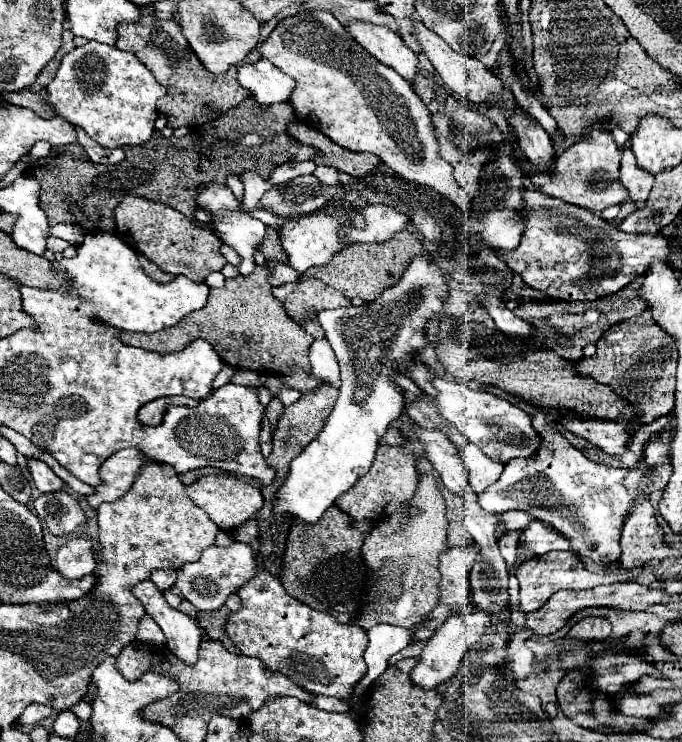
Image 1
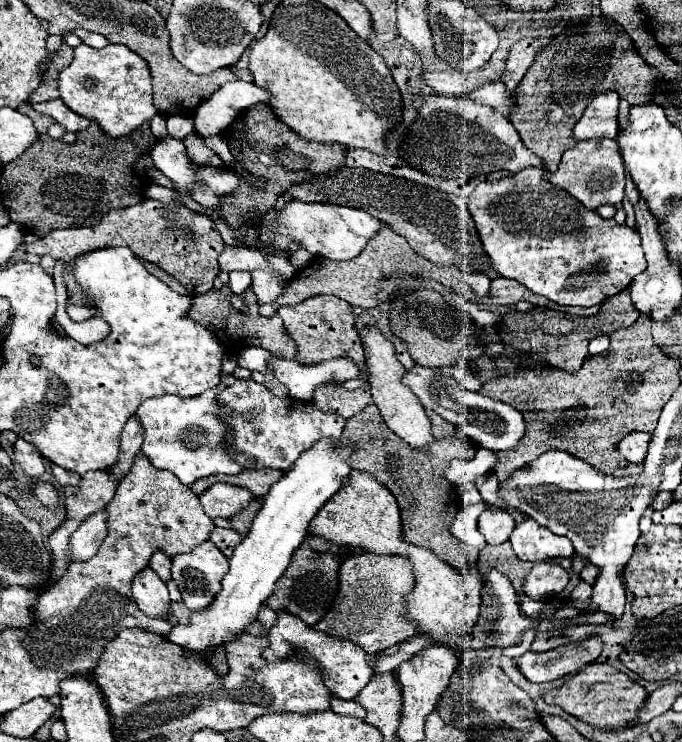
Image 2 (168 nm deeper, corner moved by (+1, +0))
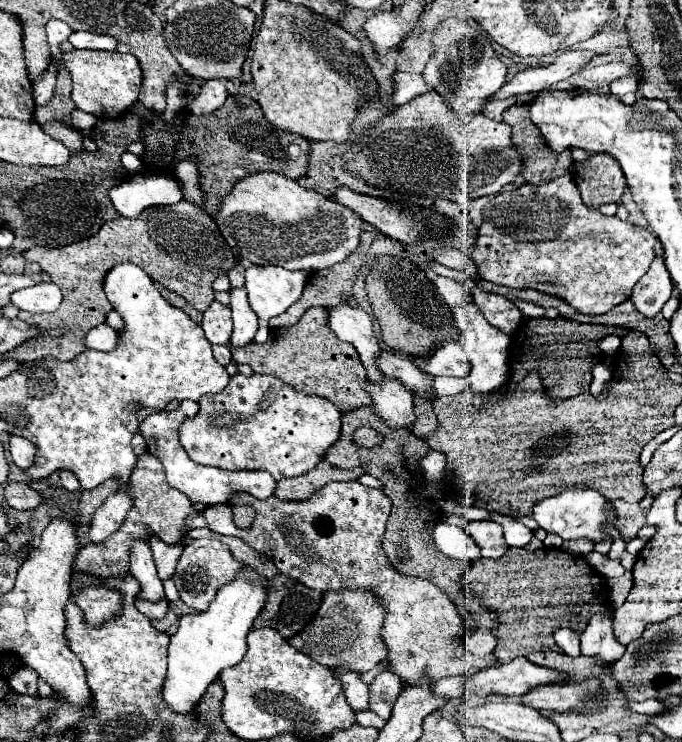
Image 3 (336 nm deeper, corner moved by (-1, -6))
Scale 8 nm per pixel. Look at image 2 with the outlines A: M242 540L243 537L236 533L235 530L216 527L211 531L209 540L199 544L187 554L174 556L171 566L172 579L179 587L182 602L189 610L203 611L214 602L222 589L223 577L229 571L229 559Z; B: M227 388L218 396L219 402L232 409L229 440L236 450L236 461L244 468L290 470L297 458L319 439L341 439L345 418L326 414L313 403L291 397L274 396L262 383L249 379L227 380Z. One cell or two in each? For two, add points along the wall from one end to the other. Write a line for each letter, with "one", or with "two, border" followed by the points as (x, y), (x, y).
A: two, border (208, 540), (218, 549), (228, 559)
B: one

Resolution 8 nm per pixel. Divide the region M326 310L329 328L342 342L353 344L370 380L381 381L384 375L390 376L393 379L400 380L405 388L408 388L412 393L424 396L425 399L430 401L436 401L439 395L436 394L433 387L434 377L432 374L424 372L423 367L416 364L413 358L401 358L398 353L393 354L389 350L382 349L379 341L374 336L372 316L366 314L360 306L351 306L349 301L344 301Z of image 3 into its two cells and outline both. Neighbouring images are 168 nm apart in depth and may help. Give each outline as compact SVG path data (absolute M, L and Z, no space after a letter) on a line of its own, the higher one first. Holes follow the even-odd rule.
M349 301L339 302L339 304L327 308L326 310L327 323L329 328L331 328L331 331L337 335L342 342L353 344L355 350L357 350L359 359L367 371L367 377L372 381L381 381L384 374L377 367L376 359L377 353L379 353L382 348L379 341L374 336L372 316L366 314L360 306L351 306Z
M382 349L377 353L377 367L385 376L400 380L405 388L425 399L436 401L439 395L433 387L434 377L424 372L423 367L416 364L410 357L401 358L400 354L393 354Z

